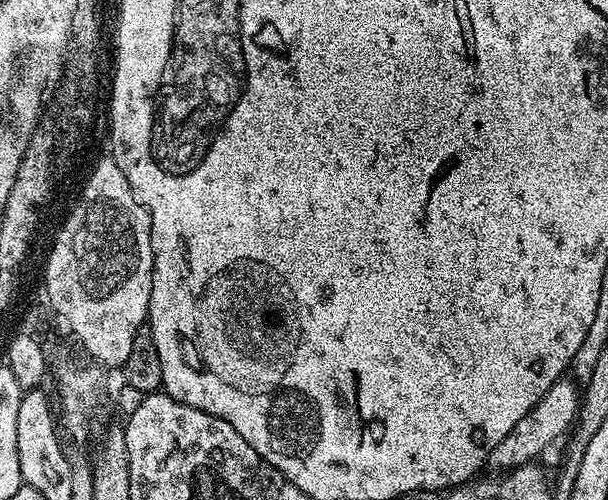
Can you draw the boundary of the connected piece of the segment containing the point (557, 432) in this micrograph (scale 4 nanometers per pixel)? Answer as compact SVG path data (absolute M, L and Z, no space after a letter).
M563 377L556 380L552 389L544 393L544 397L530 410L516 421L512 433L496 445L496 449L490 451L486 458L486 467L494 470L494 473L505 473L513 467L519 467L525 463L534 463L538 458L565 433L569 427L575 426L580 406L580 387L574 379Z

